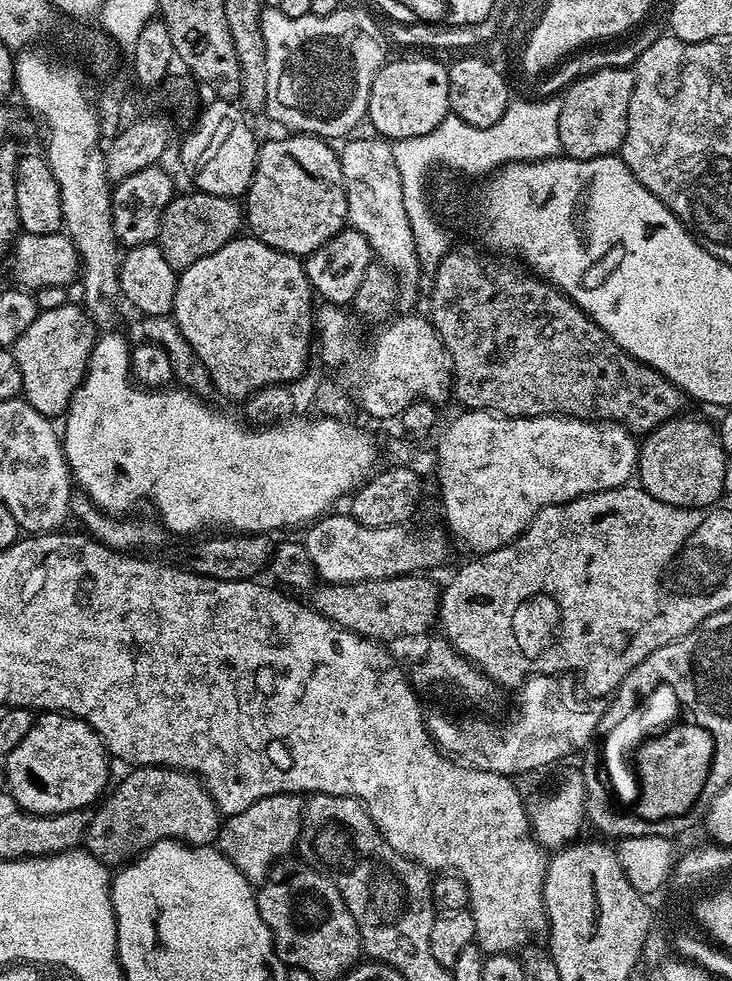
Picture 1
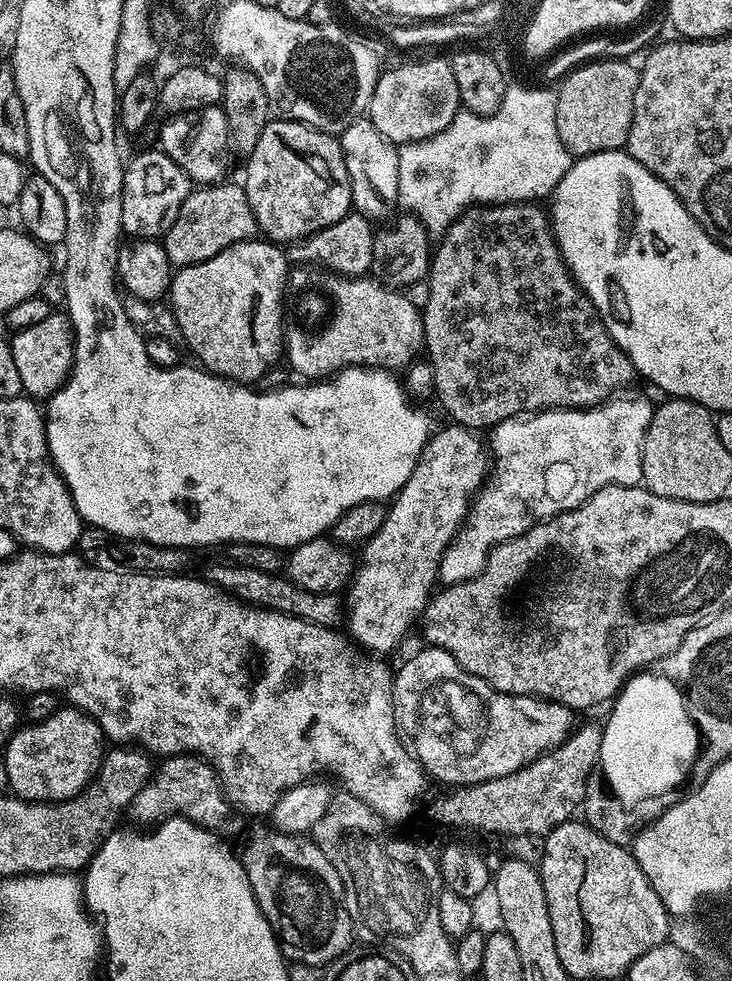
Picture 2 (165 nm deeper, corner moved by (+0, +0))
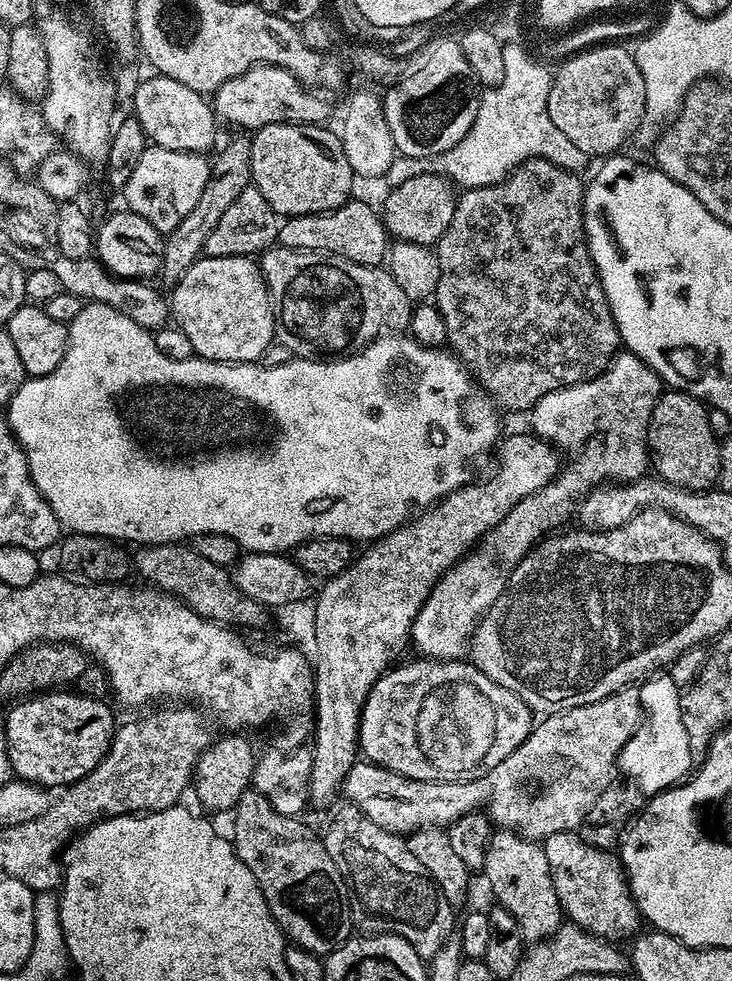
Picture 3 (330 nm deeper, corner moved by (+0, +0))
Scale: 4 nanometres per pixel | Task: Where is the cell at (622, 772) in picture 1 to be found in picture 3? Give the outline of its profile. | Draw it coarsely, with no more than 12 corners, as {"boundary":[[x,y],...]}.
{"boundary":[[666,672],[638,691],[646,721],[621,750],[643,795],[681,783],[694,761],[680,686]]}

